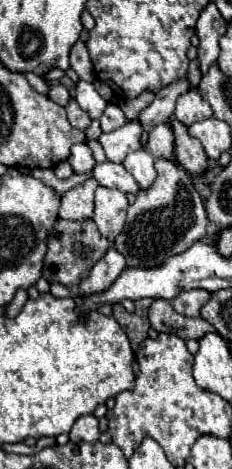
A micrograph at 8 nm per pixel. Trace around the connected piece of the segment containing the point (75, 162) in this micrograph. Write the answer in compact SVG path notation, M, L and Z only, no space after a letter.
M80 142L80 144L74 144L72 146L68 162L72 164L74 172L88 172L88 170L92 170L96 166L96 160L92 156L92 150L88 148L86 142Z

